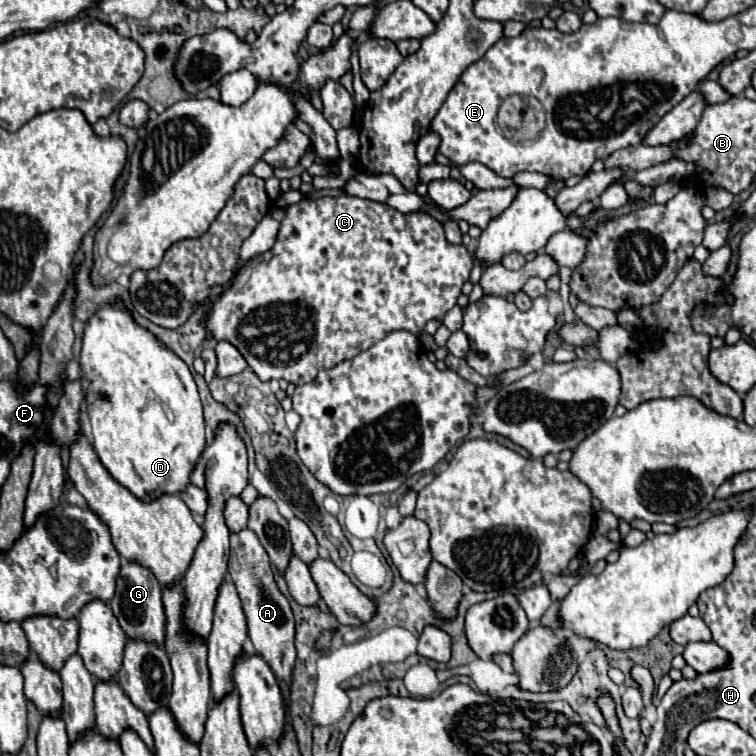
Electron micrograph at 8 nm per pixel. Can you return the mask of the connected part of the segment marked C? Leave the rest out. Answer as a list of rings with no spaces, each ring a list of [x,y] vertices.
[[[319,197],[319,199],[303,199],[295,205],[291,205],[281,221],[277,241],[271,251],[257,255],[255,259],[247,261],[239,273],[235,275],[235,281],[229,285],[227,291],[223,291],[217,301],[211,305],[211,309],[203,317],[203,325],[209,331],[209,335],[215,341],[229,341],[247,361],[247,365],[255,371],[255,375],[261,381],[271,381],[271,379],[285,379],[293,385],[305,385],[311,379],[315,379],[317,371],[321,369],[331,369],[337,363],[345,359],[353,359],[361,351],[369,349],[375,345],[379,339],[383,339],[387,333],[405,329],[415,335],[419,335],[429,319],[443,319],[443,315],[455,307],[457,297],[461,293],[463,283],[469,279],[469,273],[473,269],[473,257],[469,255],[467,247],[463,243],[453,245],[445,239],[443,225],[429,213],[425,211],[413,211],[413,213],[401,213],[387,203],[377,203],[361,197]]]

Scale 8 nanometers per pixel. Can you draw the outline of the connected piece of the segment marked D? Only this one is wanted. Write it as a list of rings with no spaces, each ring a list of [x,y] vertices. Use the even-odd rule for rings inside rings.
[[[111,303],[111,309],[99,307],[85,325],[79,363],[87,375],[85,393],[93,429],[93,447],[109,475],[141,501],[163,493],[183,493],[189,485],[189,475],[205,449],[203,407],[189,367],[173,351],[163,347],[155,335],[139,327],[119,303]],[[150,393],[155,399],[147,401]]]

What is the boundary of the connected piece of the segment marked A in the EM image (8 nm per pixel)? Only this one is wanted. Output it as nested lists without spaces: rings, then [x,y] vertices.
[[[243,529],[239,533],[231,535],[231,557],[229,557],[229,577],[237,587],[239,599],[243,603],[243,611],[247,617],[247,629],[249,629],[249,639],[263,655],[263,659],[269,663],[273,673],[279,679],[285,705],[287,705],[287,695],[289,695],[289,677],[291,669],[295,663],[295,619],[291,615],[291,607],[283,593],[277,589],[269,565],[267,551],[259,543],[257,535],[251,529]]]

